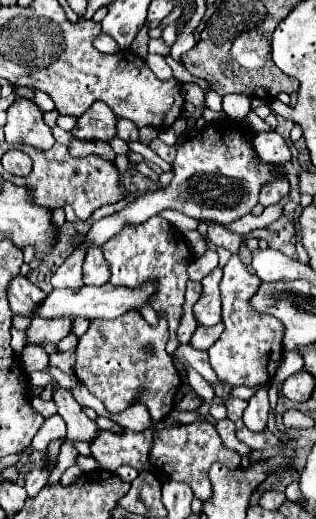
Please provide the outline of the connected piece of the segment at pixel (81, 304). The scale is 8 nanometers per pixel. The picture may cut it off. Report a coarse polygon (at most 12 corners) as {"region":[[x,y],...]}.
{"region":[[152,285],[54,289],[34,307],[34,317],[114,319],[138,309],[146,307]]}

